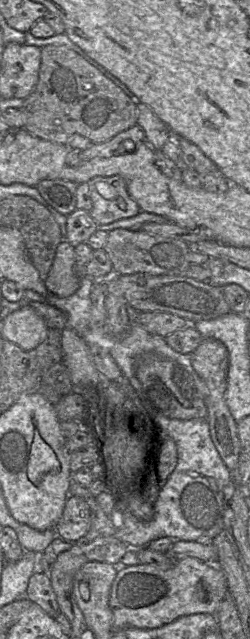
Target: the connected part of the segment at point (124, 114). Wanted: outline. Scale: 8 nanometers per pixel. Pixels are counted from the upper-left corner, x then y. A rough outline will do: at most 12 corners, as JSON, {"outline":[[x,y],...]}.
{"outline":[[41,47],[26,131],[102,143],[136,101],[76,52]]}

